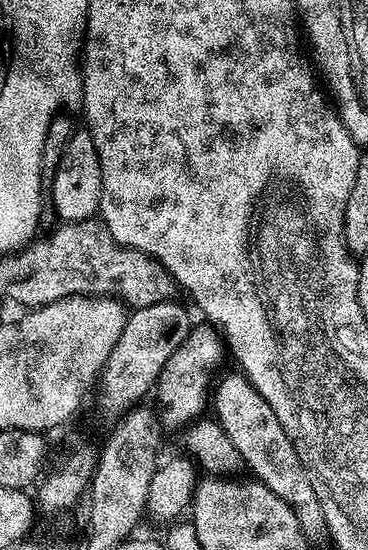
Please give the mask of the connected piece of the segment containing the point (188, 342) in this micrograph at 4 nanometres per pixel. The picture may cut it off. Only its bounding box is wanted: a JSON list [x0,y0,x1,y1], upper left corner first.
[156,322,224,428]

